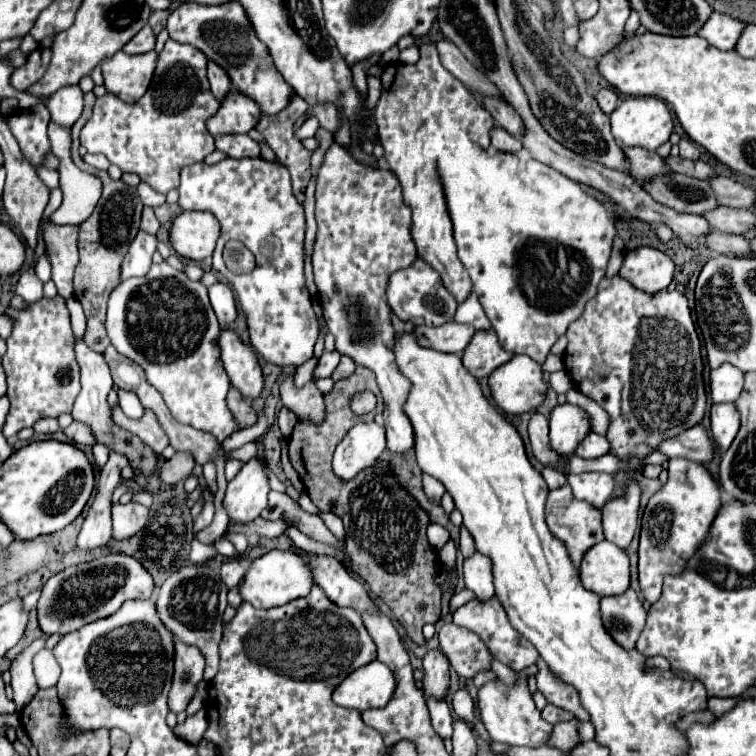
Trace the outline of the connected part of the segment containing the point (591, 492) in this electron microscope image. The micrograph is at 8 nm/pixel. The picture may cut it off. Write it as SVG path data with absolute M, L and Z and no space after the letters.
M589 472L589 474L571 474L569 486L573 488L573 494L577 500L591 502L593 506L601 508L613 492L613 478L605 472Z

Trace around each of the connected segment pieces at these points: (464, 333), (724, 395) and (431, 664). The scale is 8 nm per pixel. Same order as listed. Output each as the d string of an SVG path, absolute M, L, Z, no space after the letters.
M443 324L443 326L415 326L417 338L421 340L421 344L425 344L427 348L439 350L439 352L463 352L467 348L467 344L471 342L475 328L467 326L467 324Z
M731 364L711 370L711 400L735 402L743 390L743 372Z
M429 650L423 658L423 694L431 698L445 699L449 687L449 660L441 656L441 650Z

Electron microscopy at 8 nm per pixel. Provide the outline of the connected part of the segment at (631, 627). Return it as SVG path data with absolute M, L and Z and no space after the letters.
M631 588L621 596L601 598L603 626L625 650L635 648L635 642L645 624L645 616L647 612Z

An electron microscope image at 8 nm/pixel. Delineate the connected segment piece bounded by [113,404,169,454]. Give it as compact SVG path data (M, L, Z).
M117 404L113 408L113 420L117 420L117 424L121 424L125 430L141 436L141 440L145 440L145 444L149 444L157 454L161 454L165 446L169 446L169 438L165 432L161 434L161 424L157 422L157 416L151 410L145 410L143 418L131 420L123 414L123 410Z

